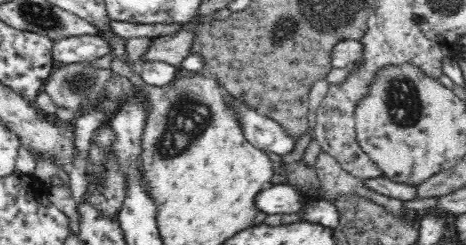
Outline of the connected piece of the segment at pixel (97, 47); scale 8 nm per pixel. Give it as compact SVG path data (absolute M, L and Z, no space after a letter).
M99 35L65 37L53 41L53 60L57 65L91 62L111 52L109 41Z

